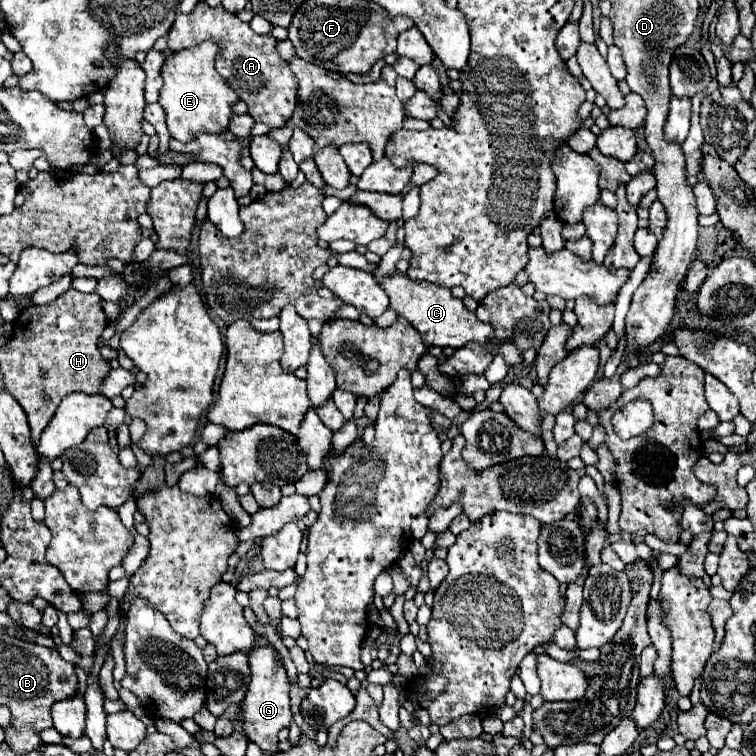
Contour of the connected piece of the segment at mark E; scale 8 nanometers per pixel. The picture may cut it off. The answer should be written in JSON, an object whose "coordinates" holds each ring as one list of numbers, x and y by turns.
{"coordinates":[[204,41,196,47,170,53,164,61,164,87,160,91,158,103,166,111,166,125,170,135,182,143,190,143,198,133,224,133,228,131,228,123,234,117,232,107,238,103,238,95,216,73,216,55,218,47,210,41]]}

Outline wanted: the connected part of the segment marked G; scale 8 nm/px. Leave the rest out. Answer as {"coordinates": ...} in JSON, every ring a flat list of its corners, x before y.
{"coordinates":[[254,645,250,651,250,669,252,681,246,691,242,719,244,719,244,735,258,743,266,755,274,755,278,749,278,733,284,727,292,725,292,711,290,711,290,681,286,675,286,667,276,659,278,651,274,645]]}

